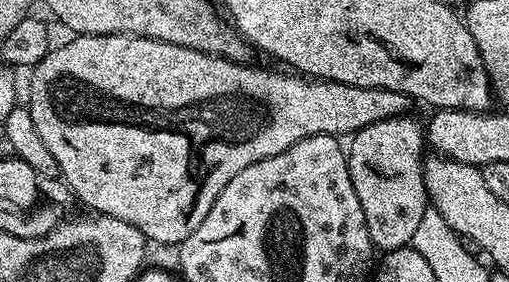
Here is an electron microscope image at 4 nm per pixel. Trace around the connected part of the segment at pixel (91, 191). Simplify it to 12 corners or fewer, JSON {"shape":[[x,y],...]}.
{"shape":[[74,35],[28,108],[70,192],[181,245],[300,139],[387,88]]}

